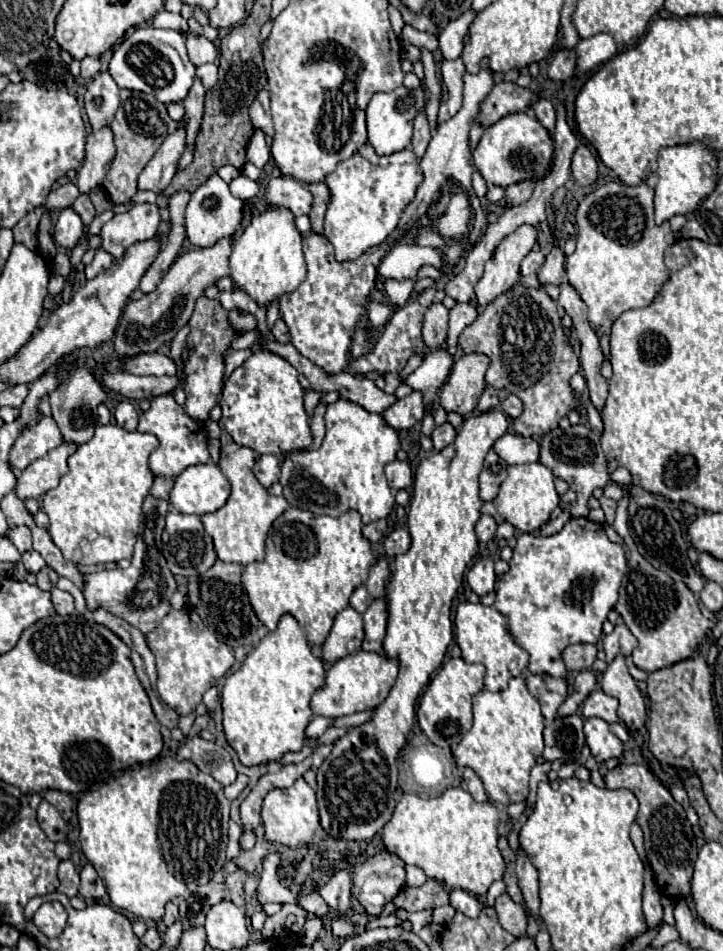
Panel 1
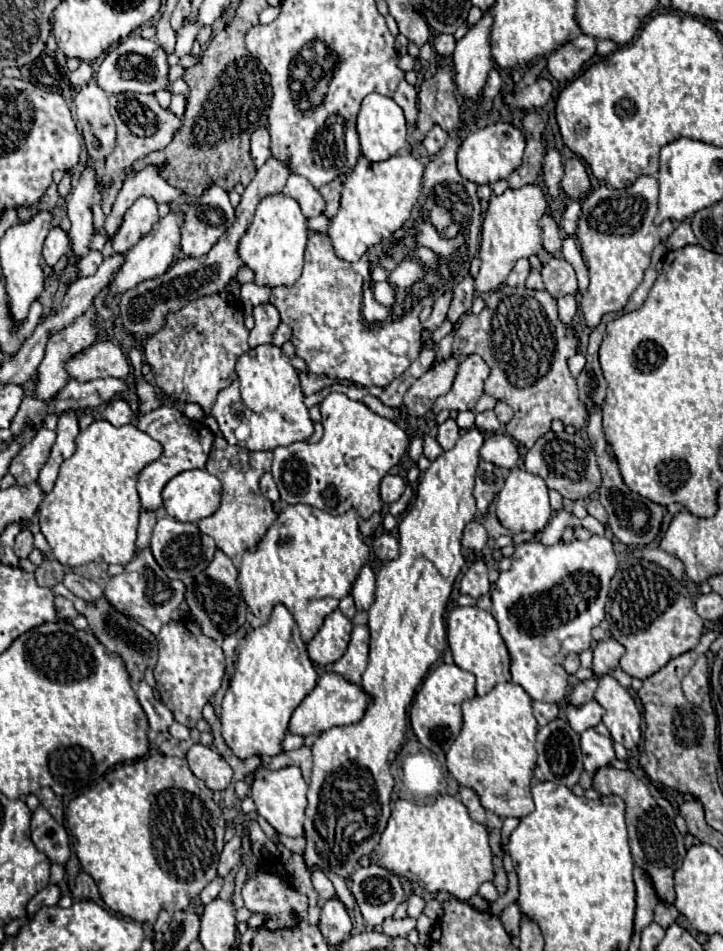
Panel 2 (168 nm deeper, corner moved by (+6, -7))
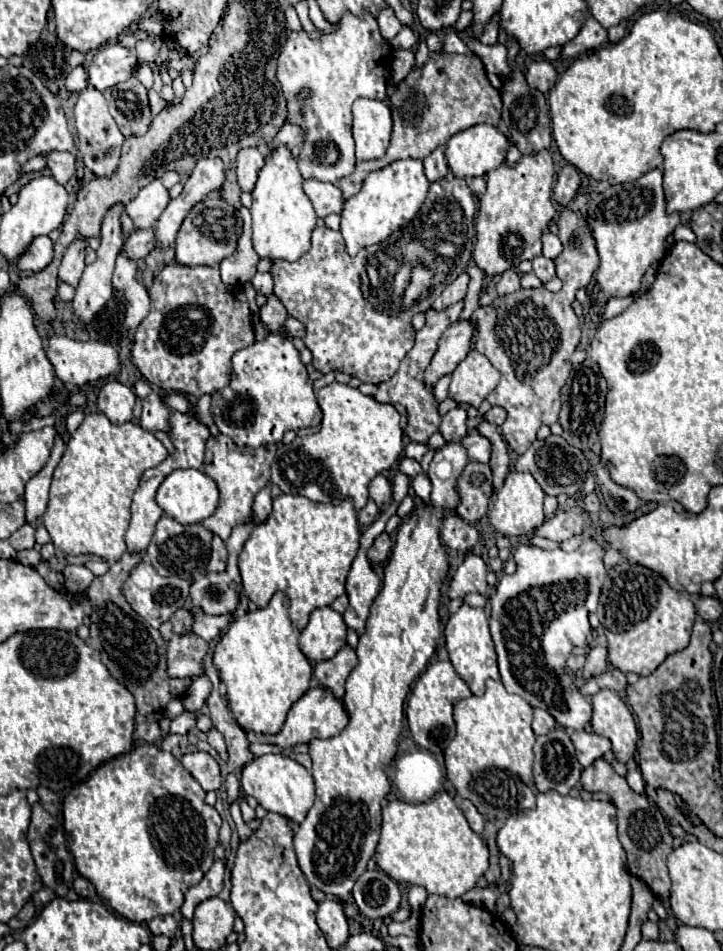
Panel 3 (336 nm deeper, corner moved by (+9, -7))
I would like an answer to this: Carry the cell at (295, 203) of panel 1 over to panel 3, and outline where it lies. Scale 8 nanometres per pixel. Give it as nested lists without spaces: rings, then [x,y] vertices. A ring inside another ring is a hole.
[[[304,181],[304,193],[310,197],[314,205],[316,217],[326,217],[330,213],[340,213],[344,199],[342,191],[332,183],[320,183],[320,181]]]

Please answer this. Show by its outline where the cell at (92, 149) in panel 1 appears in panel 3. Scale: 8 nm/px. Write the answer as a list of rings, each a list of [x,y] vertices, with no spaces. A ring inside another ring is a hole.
[[[76,239],[76,243],[70,243],[64,259],[62,259],[62,265],[58,269],[58,277],[60,281],[76,287],[82,273],[84,273],[84,257],[86,257],[86,247],[88,243],[84,239]]]

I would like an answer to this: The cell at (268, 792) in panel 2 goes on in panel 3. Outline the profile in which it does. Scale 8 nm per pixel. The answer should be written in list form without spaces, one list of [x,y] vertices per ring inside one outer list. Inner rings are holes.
[[[262,755],[250,761],[240,777],[240,785],[244,795],[254,797],[266,811],[284,815],[290,823],[302,823],[304,813],[314,803],[314,781],[310,771],[306,771],[298,761],[286,755]]]

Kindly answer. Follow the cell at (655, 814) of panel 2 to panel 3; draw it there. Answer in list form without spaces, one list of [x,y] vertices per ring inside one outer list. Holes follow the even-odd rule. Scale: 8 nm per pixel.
[[[596,759],[596,763],[592,763],[590,767],[586,767],[582,771],[582,785],[586,791],[596,793],[602,791],[606,795],[610,795],[610,799],[614,801],[618,813],[618,837],[620,843],[628,855],[628,871],[646,881],[648,887],[654,891],[654,895],[660,901],[666,901],[670,895],[670,877],[668,877],[668,867],[666,867],[666,857],[672,853],[672,833],[666,825],[666,819],[662,815],[662,811],[656,807],[656,803],[652,803],[648,797],[632,791],[626,783],[624,777],[620,777],[612,765],[604,759]]]

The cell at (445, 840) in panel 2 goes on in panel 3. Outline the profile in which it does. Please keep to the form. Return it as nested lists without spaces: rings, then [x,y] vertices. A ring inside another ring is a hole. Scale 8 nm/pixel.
[[[440,793],[432,801],[416,805],[395,799],[382,809],[382,833],[376,847],[376,863],[384,873],[400,883],[420,885],[428,889],[428,893],[456,899],[468,893],[488,869],[488,847],[484,845],[482,837],[470,829],[466,817],[448,793]]]

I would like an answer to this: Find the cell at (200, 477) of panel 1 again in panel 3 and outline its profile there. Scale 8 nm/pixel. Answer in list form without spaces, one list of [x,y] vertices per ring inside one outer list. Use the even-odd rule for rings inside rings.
[[[178,469],[178,471],[170,473],[164,479],[164,483],[158,487],[156,503],[164,509],[164,513],[168,517],[176,519],[178,523],[184,523],[184,525],[200,523],[202,519],[206,519],[214,513],[214,509],[218,505],[218,487],[200,469]]]

